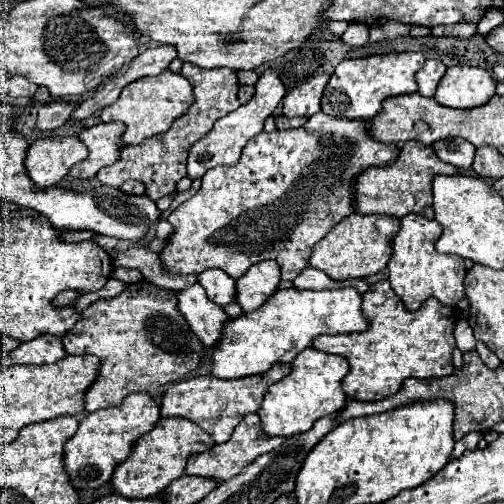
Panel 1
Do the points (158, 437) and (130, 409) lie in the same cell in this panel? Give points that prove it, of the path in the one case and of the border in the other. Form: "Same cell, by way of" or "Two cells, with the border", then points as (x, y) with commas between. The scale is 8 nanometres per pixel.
Two cells, with the border (111, 482), (116, 467), (121, 465), (130, 456), (134, 445), (140, 440), (140, 437), (149, 433), (161, 418)

